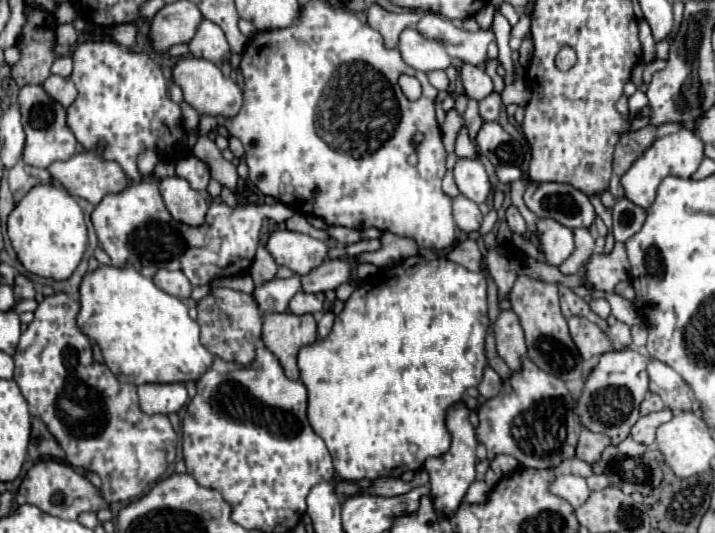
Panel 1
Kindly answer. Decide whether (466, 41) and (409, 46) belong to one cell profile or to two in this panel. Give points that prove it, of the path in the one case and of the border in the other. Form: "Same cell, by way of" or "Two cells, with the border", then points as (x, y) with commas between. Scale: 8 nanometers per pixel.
Two cells, with the border (415, 27), (424, 38), (442, 44), (450, 58), (455, 61)

